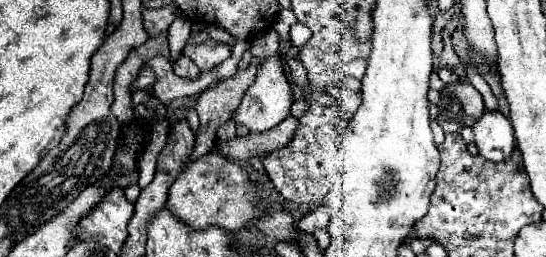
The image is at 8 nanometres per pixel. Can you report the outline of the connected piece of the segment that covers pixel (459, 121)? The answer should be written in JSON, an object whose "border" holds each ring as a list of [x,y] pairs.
{"border":[[[464,78],[456,84],[446,84],[438,102],[438,124],[444,132],[460,132],[472,126],[484,114],[484,100],[480,92]]]}

